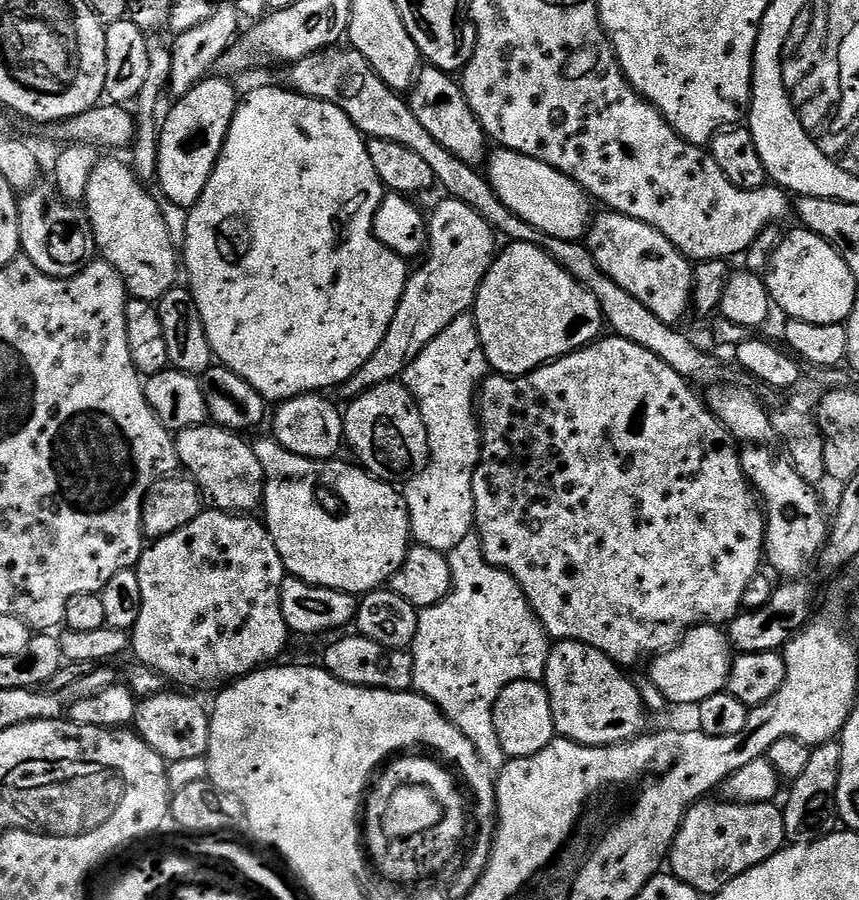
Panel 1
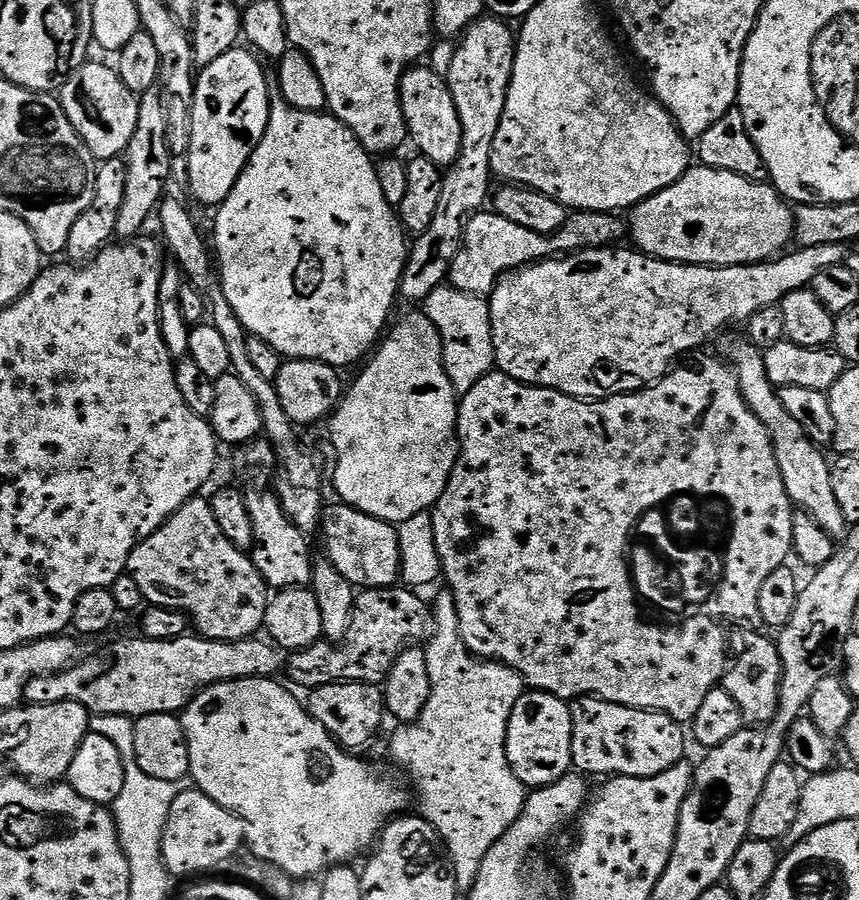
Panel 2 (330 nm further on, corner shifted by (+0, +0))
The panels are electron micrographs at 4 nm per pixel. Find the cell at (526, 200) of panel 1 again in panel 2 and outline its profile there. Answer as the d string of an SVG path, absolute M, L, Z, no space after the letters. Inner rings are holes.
M703 166L689 167L684 176L678 178L678 182L666 186L666 190L659 192L655 198L636 205L631 216L630 236L636 239L634 244L639 251L656 260L701 264L703 268L763 264L781 255L793 243L796 230L796 217L789 201L771 183L747 180L745 176L733 172Z

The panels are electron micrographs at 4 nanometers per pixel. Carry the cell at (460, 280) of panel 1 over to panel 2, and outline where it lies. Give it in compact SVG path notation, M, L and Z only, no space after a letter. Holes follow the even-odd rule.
M481 210L468 217L460 249L448 271L447 283L470 296L487 297L496 289L502 276L526 264L537 264L539 260L551 260L561 254L580 252L583 248L612 246L623 241L620 239L626 236L626 224L620 218L611 212L576 210L568 215L563 228L545 234L520 226L518 222L510 222L510 218L502 218L495 210Z

